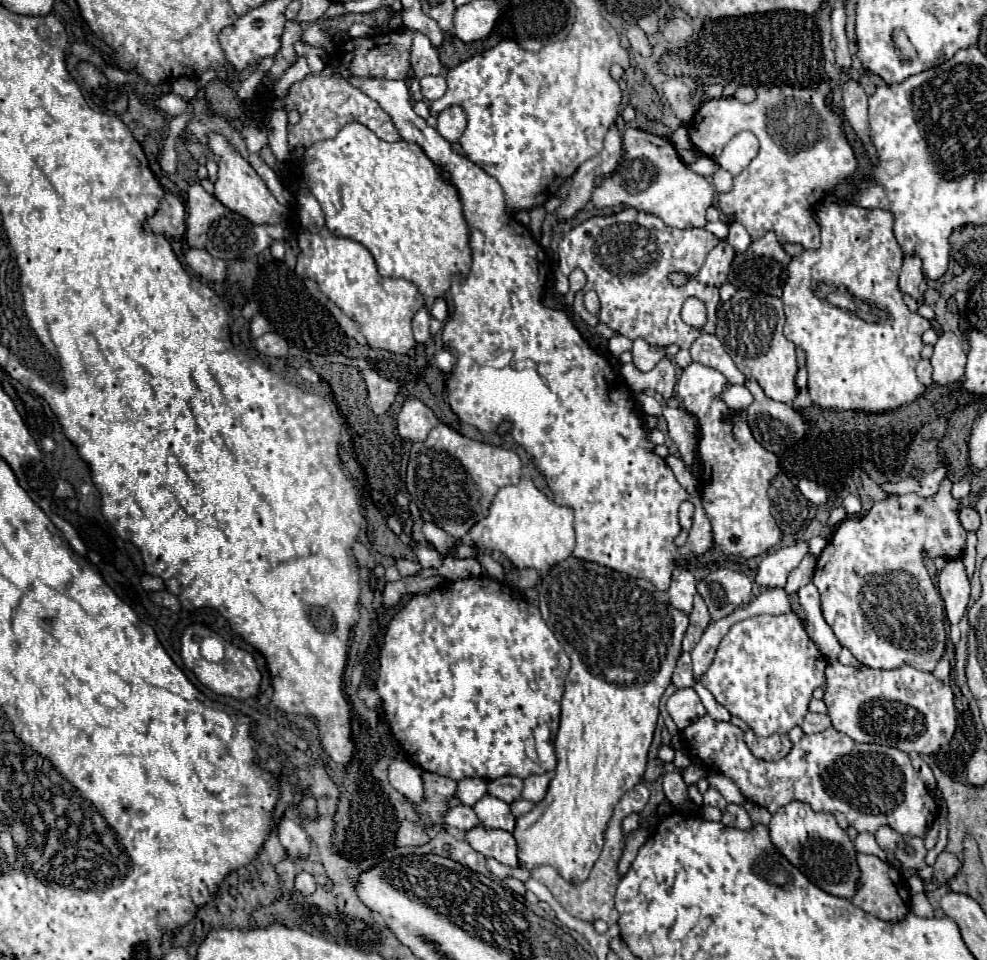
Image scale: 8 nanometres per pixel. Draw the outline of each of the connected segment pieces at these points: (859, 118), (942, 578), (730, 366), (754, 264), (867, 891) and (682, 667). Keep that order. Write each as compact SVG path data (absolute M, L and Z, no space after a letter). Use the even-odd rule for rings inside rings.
M857 81L843 83L843 113L851 123L857 137L863 141L863 147L873 165L877 165L877 151L869 137L869 119L867 119L867 95Z
M961 557L945 561L945 567L939 571L939 591L945 601L949 623L959 623L969 603L969 577Z
M703 333L701 337L697 337L693 341L693 345L689 347L689 351L691 351L693 361L697 361L697 363L701 363L705 367L721 371L733 385L745 385L747 383L747 377L737 369L737 365L725 353L721 341L715 335Z
M767 233L765 237L753 241L745 253L735 255L731 271L729 271L729 283L735 285L737 289L749 289L749 291L755 291L755 293L781 297L783 285L787 283L787 265L789 265L789 261L791 261L791 257L783 251L783 247L777 241L775 233Z
M857 853L857 865L861 869L861 885L857 887L857 893L851 897L853 905L857 905L859 909L863 909L883 921L905 919L905 915L909 913L911 893L909 893L909 885L905 881L905 877L901 877L899 869L895 869L887 861L881 861L877 855L865 855L865 853ZM889 871L891 871L891 879L889 879Z
M681 653L677 669L673 673L673 685L677 689L683 689L683 687L691 687L693 683L695 683L695 679L693 679L693 671L691 671L691 655Z

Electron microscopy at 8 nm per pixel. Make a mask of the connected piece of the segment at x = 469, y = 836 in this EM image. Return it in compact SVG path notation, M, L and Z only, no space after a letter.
M475 829L465 833L465 841L485 857L493 857L503 865L509 867L519 867L517 861L517 841L511 833L507 831L485 831L485 829Z

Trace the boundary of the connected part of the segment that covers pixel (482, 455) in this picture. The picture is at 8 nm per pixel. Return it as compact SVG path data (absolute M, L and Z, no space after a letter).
M439 423L425 441L413 443L405 485L423 521L431 521L455 539L461 539L477 521L487 517L493 495L505 485L515 485L519 479L521 459L515 451L473 441Z

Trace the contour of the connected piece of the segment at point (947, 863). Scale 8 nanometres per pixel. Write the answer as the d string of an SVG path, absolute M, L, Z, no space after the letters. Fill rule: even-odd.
M943 851L943 853L937 857L935 865L933 865L933 877L935 877L939 883L949 883L949 881L959 873L959 867L961 867L959 859L957 859L955 855Z

